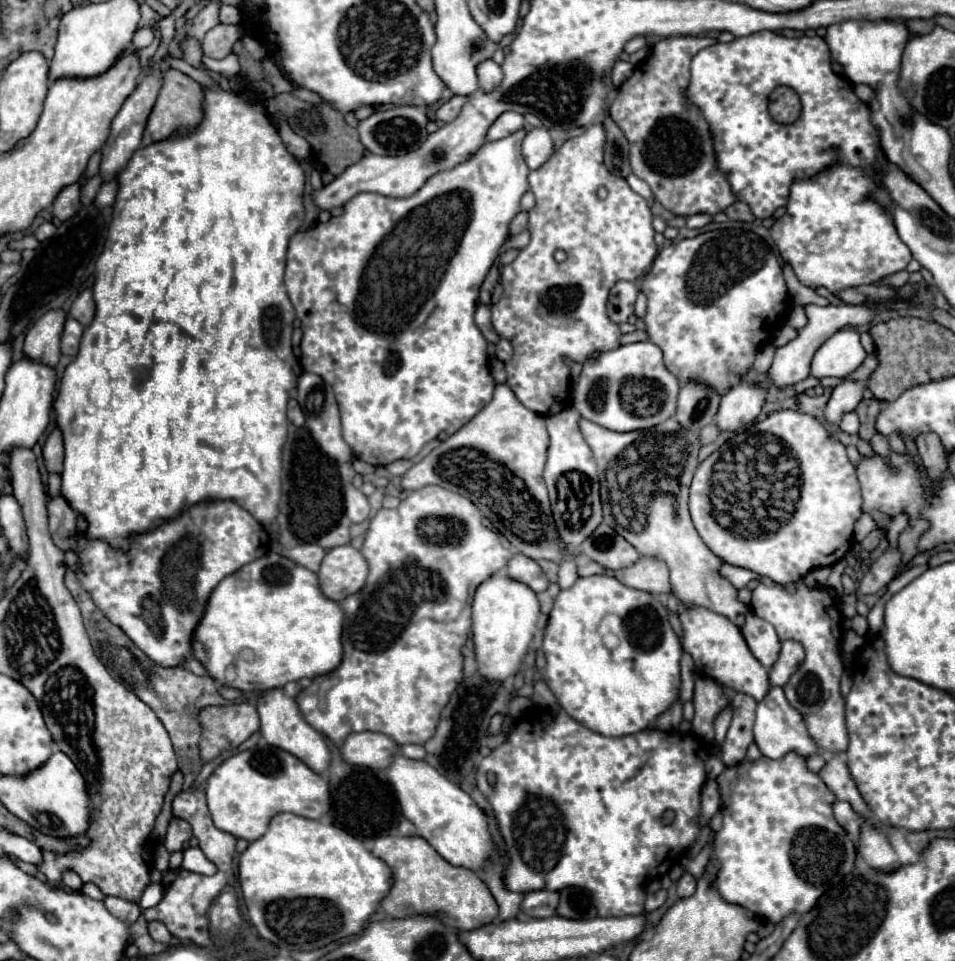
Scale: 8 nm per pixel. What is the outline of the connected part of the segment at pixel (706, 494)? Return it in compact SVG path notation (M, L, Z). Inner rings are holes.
M795 410L773 412L763 422L735 434L699 464L689 490L693 524L709 550L731 566L769 576L779 584L797 582L815 568L839 562L853 546L853 526L861 516L861 504L859 480L847 458L845 446L833 440L813 416ZM799 466L813 468L807 468L807 472L803 470L805 476L801 476ZM789 474L795 478L791 486L785 482Z

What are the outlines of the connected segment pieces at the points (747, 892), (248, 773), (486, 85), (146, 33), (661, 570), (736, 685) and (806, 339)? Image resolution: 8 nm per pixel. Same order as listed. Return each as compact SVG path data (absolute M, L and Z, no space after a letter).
M787 752L783 758L779 760L771 760L761 756L759 760L743 760L735 766L727 766L719 776L717 776L717 784L719 784L719 796L721 796L721 814L723 814L723 822L721 822L721 830L715 832L715 840L713 840L713 856L719 862L719 870L717 870L717 890L721 894L721 898L729 904L739 904L747 910L751 910L753 914L757 914L763 920L769 920L771 924L779 924L785 916L789 914L807 914L815 902L819 900L821 894L825 894L829 888L833 888L835 884L839 884L851 870L855 864L855 844L853 840L847 836L847 832L839 826L839 822L833 816L833 802L835 802L835 794L827 788L827 784L821 780L821 776L817 772L811 772L807 768L807 758L797 754L797 752Z
M265 746L259 752L257 752L257 748L249 748L249 750L243 750L243 752L237 752L233 756L225 758L213 770L213 774L207 778L205 798L207 798L207 806L209 806L209 814L213 818L213 824L219 830L229 832L235 838L253 842L253 840L261 838L261 834L265 834L265 826L269 824L269 818L273 818L273 814L291 812L291 814L297 814L303 818L313 818L313 820L321 818L321 814L325 814L329 810L329 784L325 778L315 774L309 766L305 766L293 754L289 754L281 748Z
M493 60L481 62L477 66L477 76L479 76L479 88L483 92L491 92L491 90L495 90L503 82L503 70Z
M141 28L141 30L137 30L135 32L135 36L133 36L133 48L135 50L141 50L141 48L145 48L145 46L149 46L151 42L153 42L153 32L155 32L155 28Z
M641 558L637 564L615 570L615 578L631 588L647 590L651 594L667 594L669 592L669 570L657 562L657 558Z
M681 610L679 614L683 624L683 648L693 656L695 660L695 672L699 676L715 678L719 684L735 690L745 692L753 696L757 702L765 698L769 692L769 670L753 658L741 630L729 622L727 618L721 618L721 614L713 614L711 610Z
M809 304L804 307L805 314L809 318L807 326L799 330L799 336L795 340L791 340L789 344L777 348L775 352L773 362L768 371L770 374L771 384L775 388L787 388L787 386L795 386L797 382L805 380L811 372L811 360L813 360L813 354L817 350L817 346L821 346L821 342L825 342L825 338L833 336L837 330L845 328L845 326L863 326L863 324L869 324L871 318L873 318L873 308L871 306L853 306L853 304L843 304L843 306L815 306L815 304Z

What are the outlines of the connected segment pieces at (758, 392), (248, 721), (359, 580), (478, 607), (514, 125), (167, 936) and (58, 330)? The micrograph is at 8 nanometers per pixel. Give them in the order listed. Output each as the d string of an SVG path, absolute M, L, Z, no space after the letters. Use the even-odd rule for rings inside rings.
M741 382L721 398L715 424L721 432L735 432L745 424L751 424L765 402L765 390Z
M249 702L205 706L199 710L197 720L201 724L199 756L205 762L213 762L219 756L219 740L227 740L229 748L237 748L259 730L259 714Z
M351 544L331 548L317 572L319 588L321 592L333 600L341 602L343 598L355 594L365 584L369 566L359 550L355 550Z
M495 574L485 580L473 598L473 644L477 674L487 682L503 684L509 676L515 676L521 670L523 658L531 646L535 624L539 618L537 594L521 582L513 582L505 574Z
M505 112L501 114L493 124L491 128L487 130L487 136L485 140L499 140L499 138L505 138L513 132L517 132L519 128L523 128L525 122L523 122L523 116L517 114L517 112Z
M149 922L147 930L149 930L149 936L151 936L155 942L169 944L169 940L171 940L171 932L165 928L165 924L161 924L161 922Z
M51 310L31 326L23 344L23 354L27 360L45 364L49 368L57 366L61 356L59 344L65 318L67 316L61 310Z

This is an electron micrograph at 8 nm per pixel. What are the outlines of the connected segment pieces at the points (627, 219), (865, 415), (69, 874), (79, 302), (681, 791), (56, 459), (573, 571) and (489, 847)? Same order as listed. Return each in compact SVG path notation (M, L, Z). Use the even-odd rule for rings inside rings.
M593 124L593 126L589 126L583 134L575 136L575 138L569 138L569 140L545 162L545 166L541 166L541 168L537 168L537 170L533 170L533 172L529 174L529 186L531 186L531 192L535 194L535 200L537 200L535 208L529 212L531 242L519 252L519 256L517 256L511 264L507 264L507 266L501 270L501 284L503 284L503 290L505 290L505 292L503 292L501 300L491 306L491 320L493 320L495 332L497 332L501 338L509 340L511 346L513 346L513 350L515 350L513 358L505 364L505 370L507 370L507 384L509 384L509 388L515 392L517 400L519 400L525 408L529 408L529 410L533 410L533 412L537 412L537 414L541 414L541 416L559 414L561 410L565 410L565 408L571 404L571 400L569 400L569 372L571 372L571 368L569 368L569 364L565 364L567 358L573 358L573 362L585 362L585 358L587 358L591 352L615 350L615 348L621 346L621 344L619 344L621 330L619 330L619 326L617 326L615 322L609 320L607 310L605 310L609 290L611 290L611 286L613 286L617 280L637 280L639 276L643 276L643 272L649 270L649 266L653 264L653 258L657 256L657 244L655 244L655 240L653 240L655 230L653 230L653 226L651 226L653 214L651 214L651 210L649 210L649 204L647 204L645 198L641 198L639 194L635 194L635 192L629 188L627 180L623 180L623 178L613 178L613 176L609 174L609 170L605 170L605 164L603 164L603 144L605 144L605 130L603 130L601 124ZM599 188L605 188L605 190L607 190L607 196L605 196L605 198L599 198ZM555 250L565 250L565 252L567 252L567 260L565 260L565 262L555 262L555 260L553 260L553 252L555 252Z
M869 398L869 400L861 400L859 406L857 406L857 414L861 418L861 430L859 430L859 438L871 442L875 430L873 430L873 418L877 418L879 414L879 408L881 408L881 402L875 400L875 398Z
M66 870L62 880L66 887L73 890L80 890L83 886L81 878L72 870Z
M83 290L71 304L69 316L75 318L77 322L81 322L83 326L89 326L89 322L95 316L95 302L93 302L93 294L91 290Z
M559 710L559 714L553 718L553 724L543 724L539 716L535 714L535 720L521 720L515 730L509 734L507 742L491 750L487 758L483 758L481 768L477 770L477 788L481 794L487 798L491 804L503 842L507 846L509 854L509 864L505 868L503 884L511 892L533 892L533 890L563 890L567 886L577 886L587 892L591 892L599 916L631 916L631 914L641 914L643 912L643 902L645 902L645 882L659 878L671 870L675 864L675 858L681 858L685 850L691 848L691 844L697 838L699 826L693 824L691 820L701 814L701 786L705 782L705 768L703 768L703 758L707 756L705 744L699 740L699 736L691 734L681 734L681 732L661 732L661 730L651 730L651 732L637 732L631 736L621 736L621 738L609 738L603 734L597 734L573 718ZM673 810L675 820L671 824L663 824L661 816L663 812Z
M53 428L53 432L47 436L47 442L43 446L43 458L49 472L61 472L63 470L63 436L59 428Z
M567 558L565 562L561 562L561 568L559 568L559 586L561 588L569 588L573 586L573 582L577 580L577 564L573 558Z
M395 754L385 774L397 794L403 816L415 824L417 836L425 838L449 864L479 870L485 860L495 854L485 814L469 794L433 770L425 760L411 760L403 754Z

